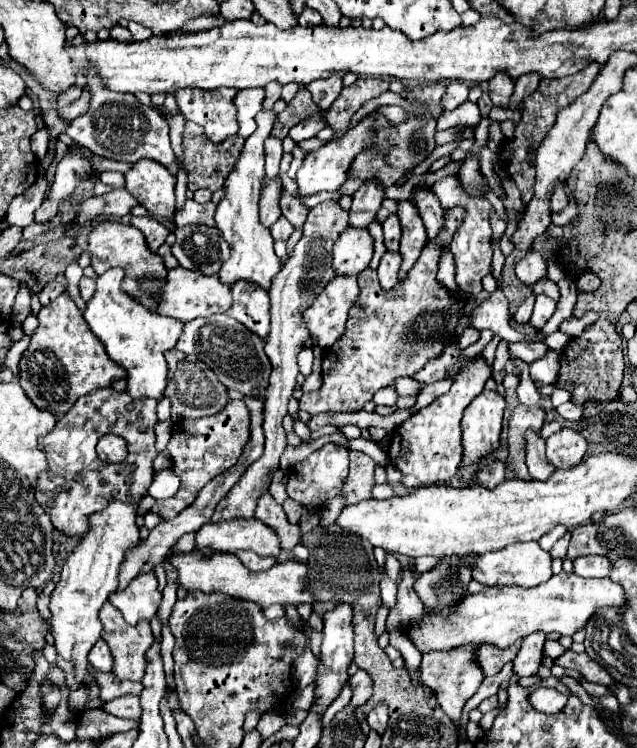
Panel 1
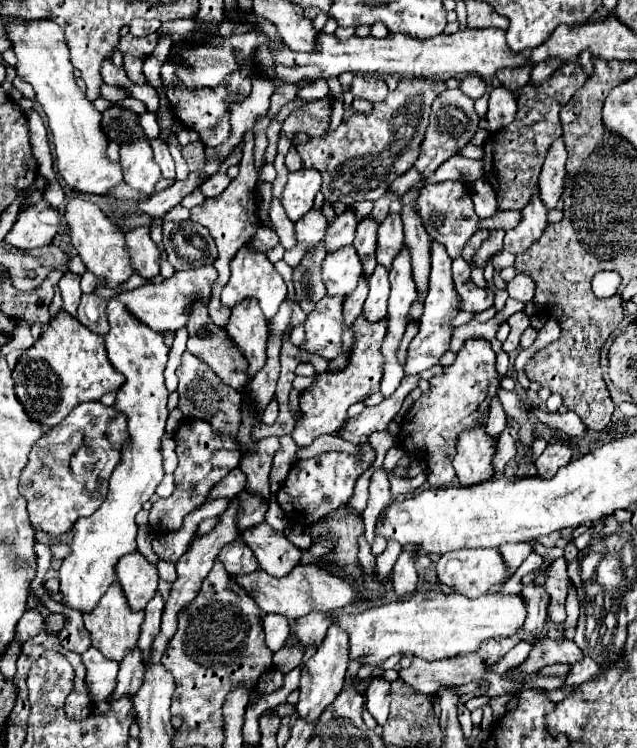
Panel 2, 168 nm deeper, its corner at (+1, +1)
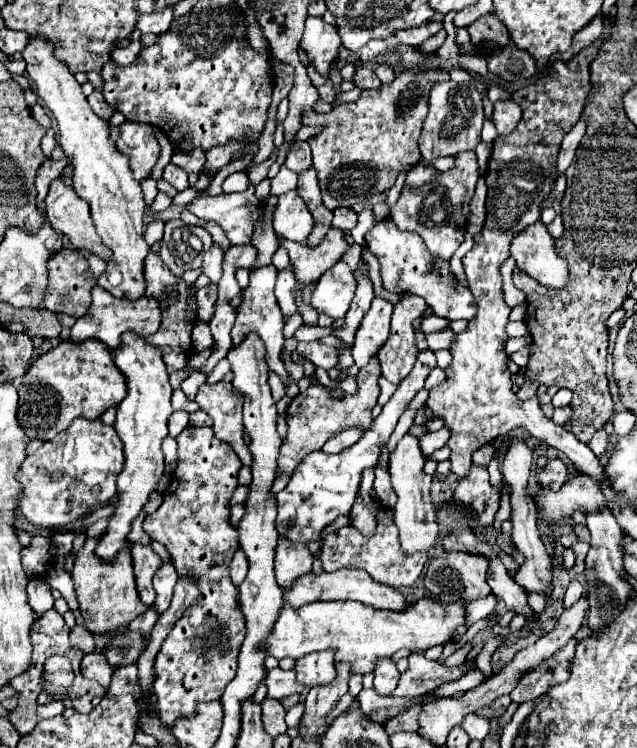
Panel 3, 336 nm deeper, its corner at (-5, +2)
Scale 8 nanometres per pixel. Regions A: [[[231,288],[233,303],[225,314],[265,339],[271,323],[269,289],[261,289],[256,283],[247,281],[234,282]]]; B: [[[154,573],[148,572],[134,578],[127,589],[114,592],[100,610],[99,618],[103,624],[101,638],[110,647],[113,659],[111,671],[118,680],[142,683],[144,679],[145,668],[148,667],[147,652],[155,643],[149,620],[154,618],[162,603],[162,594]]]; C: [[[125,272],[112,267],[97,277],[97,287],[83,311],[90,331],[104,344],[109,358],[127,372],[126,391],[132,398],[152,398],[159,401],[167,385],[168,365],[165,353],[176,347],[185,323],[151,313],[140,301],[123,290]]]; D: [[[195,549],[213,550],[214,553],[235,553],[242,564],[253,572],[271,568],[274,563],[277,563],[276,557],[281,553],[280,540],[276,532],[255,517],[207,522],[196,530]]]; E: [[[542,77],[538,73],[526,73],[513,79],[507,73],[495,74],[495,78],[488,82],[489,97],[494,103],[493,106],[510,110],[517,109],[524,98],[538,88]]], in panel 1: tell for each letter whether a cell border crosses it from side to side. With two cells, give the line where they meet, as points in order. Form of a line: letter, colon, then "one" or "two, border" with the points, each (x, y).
A: one
B: two, border (109, 600), (127, 623), (135, 625), (144, 619), (148, 621)
C: one
D: two, border (235, 553), (238, 550), (245, 549), (262, 556), (272, 555), (275, 557)
E: two, border (515, 79), (512, 93), (507, 107)

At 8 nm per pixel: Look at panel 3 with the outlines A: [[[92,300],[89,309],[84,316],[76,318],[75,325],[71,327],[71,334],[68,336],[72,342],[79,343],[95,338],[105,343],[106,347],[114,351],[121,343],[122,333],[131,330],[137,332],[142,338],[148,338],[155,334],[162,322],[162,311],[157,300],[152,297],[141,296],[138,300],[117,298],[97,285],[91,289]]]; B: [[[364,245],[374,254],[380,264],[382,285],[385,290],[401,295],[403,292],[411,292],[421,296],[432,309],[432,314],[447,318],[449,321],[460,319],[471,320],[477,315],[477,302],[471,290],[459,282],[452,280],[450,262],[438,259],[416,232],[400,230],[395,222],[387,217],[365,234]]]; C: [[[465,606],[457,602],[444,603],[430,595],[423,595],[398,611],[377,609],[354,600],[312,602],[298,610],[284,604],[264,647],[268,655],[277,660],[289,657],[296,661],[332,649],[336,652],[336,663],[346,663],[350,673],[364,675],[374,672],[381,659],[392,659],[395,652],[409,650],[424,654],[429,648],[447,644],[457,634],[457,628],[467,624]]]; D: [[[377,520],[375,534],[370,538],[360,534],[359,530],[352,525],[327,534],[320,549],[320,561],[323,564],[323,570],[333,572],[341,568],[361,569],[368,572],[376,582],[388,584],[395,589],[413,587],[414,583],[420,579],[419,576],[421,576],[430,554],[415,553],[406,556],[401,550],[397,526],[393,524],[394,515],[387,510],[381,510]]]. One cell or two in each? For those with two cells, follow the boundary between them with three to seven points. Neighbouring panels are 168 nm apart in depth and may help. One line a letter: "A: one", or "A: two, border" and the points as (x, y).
A: one
B: one
C: one
D: one

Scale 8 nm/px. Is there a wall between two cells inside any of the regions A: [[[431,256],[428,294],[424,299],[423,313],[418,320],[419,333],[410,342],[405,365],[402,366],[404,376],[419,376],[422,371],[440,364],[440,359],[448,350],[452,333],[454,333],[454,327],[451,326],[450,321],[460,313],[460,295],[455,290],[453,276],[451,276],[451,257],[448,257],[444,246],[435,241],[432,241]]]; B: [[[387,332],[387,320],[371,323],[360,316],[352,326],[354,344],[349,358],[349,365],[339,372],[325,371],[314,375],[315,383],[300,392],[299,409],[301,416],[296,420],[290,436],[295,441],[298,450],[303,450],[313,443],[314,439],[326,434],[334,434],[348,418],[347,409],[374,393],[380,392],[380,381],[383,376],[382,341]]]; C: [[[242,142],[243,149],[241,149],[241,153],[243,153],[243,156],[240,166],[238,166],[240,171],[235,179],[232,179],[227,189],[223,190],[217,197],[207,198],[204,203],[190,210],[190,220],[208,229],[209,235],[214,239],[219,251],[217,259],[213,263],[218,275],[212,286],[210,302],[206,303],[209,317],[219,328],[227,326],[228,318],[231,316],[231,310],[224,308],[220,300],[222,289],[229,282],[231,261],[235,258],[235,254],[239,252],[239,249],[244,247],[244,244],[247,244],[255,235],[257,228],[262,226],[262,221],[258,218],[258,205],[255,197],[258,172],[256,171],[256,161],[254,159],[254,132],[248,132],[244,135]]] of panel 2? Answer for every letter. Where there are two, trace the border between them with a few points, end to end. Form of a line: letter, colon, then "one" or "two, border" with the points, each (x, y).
A: one
B: one
C: one

